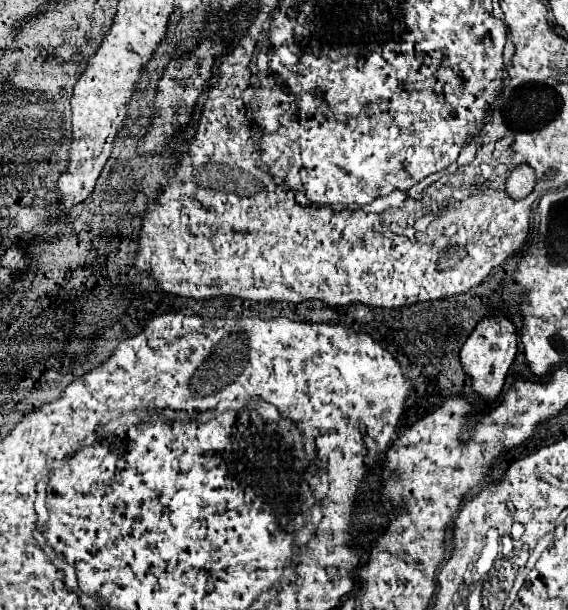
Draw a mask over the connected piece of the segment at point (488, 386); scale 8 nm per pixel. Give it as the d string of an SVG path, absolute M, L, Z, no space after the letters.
M494 312L492 316L486 316L476 330L470 334L466 344L460 350L460 362L466 378L470 380L472 390L484 400L484 404L494 402L504 386L504 378L514 362L518 350L518 338L516 338L516 326L506 318L502 312Z

